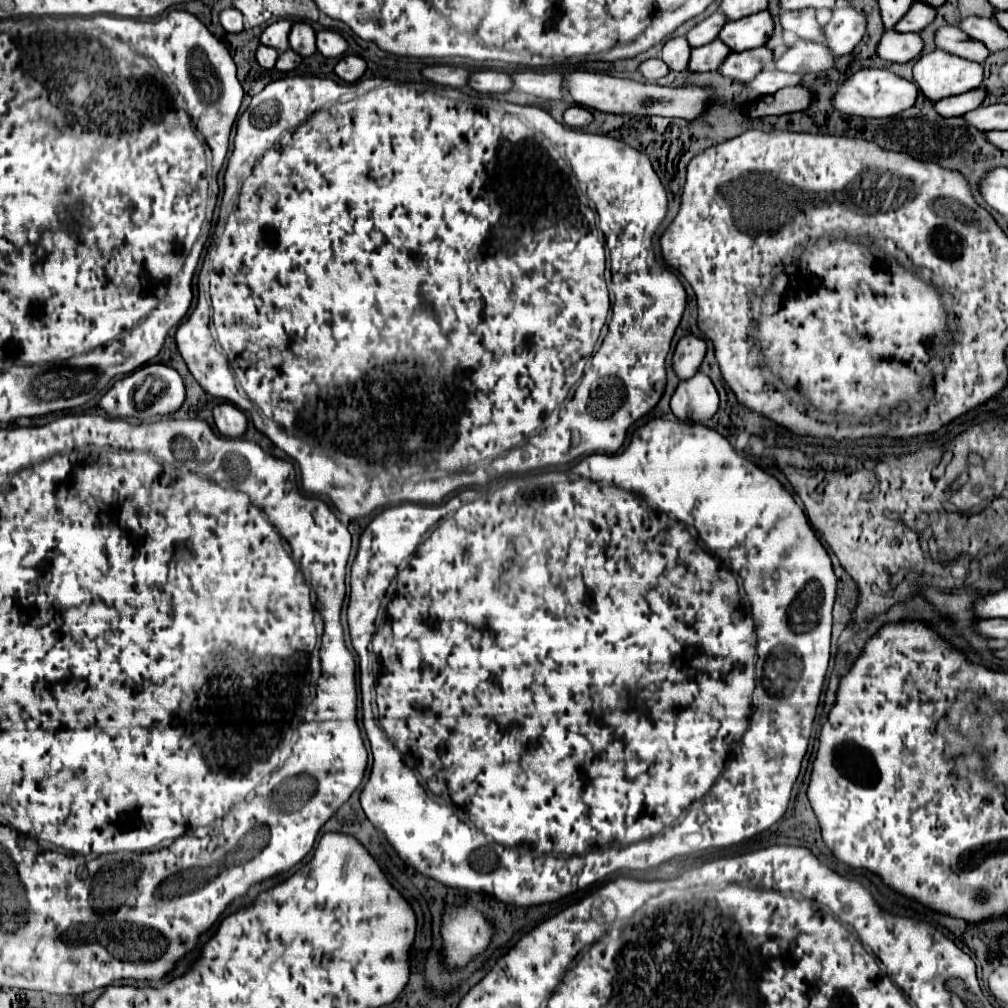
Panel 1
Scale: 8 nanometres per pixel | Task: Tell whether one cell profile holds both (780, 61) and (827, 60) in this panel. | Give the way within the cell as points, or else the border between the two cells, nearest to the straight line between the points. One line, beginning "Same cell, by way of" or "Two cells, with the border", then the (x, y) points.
Same cell, by way of (804, 56)

